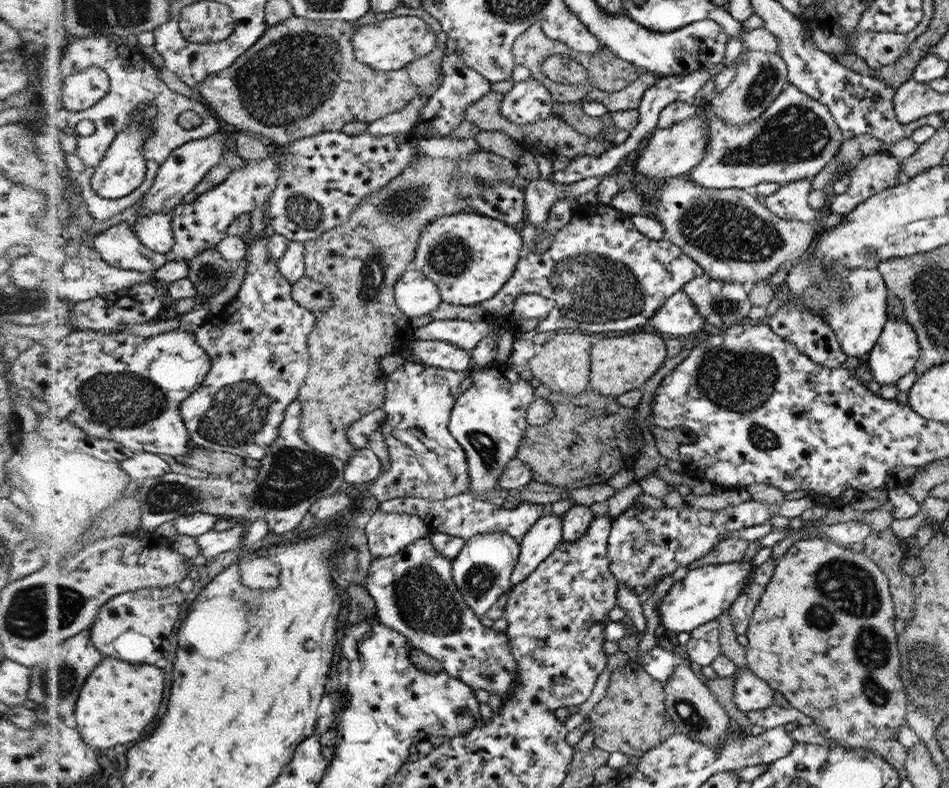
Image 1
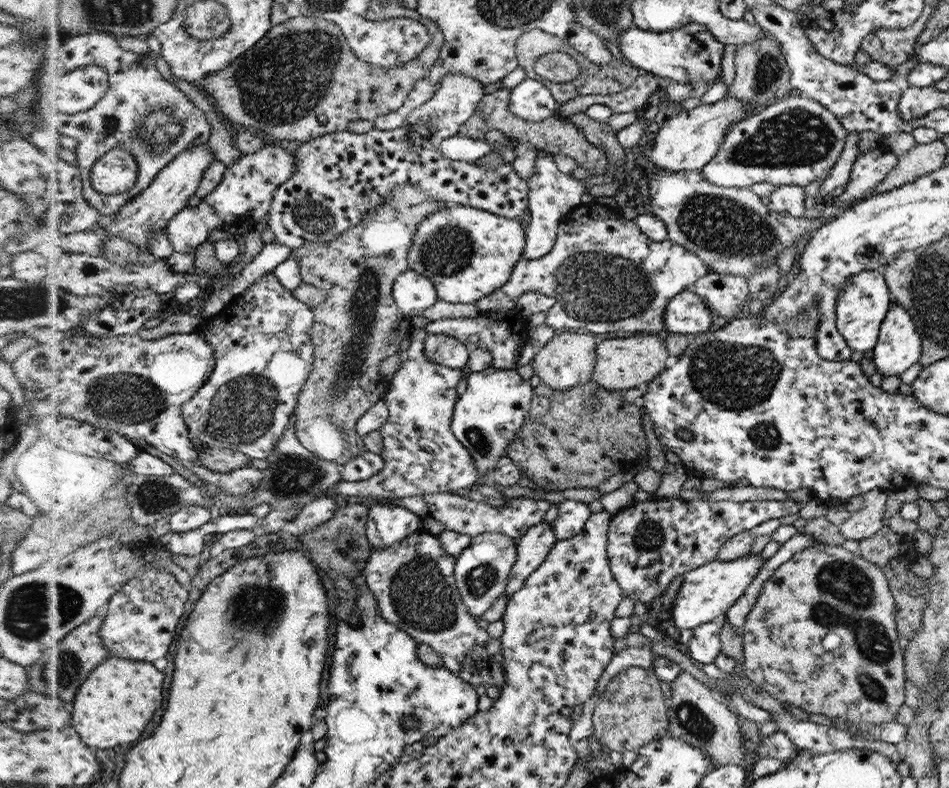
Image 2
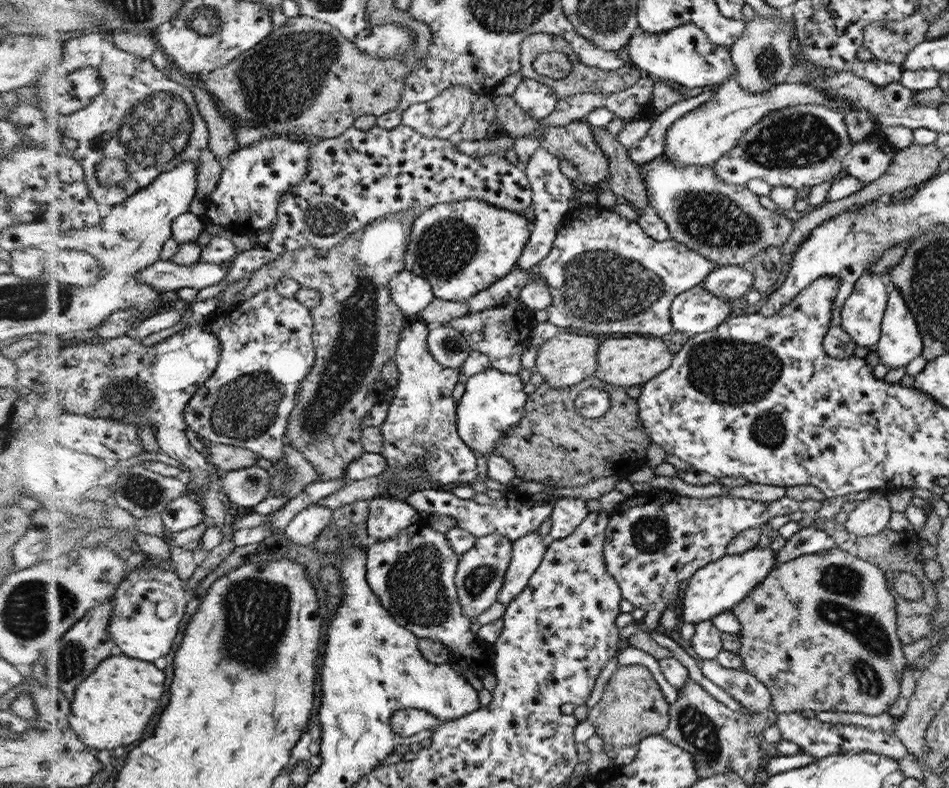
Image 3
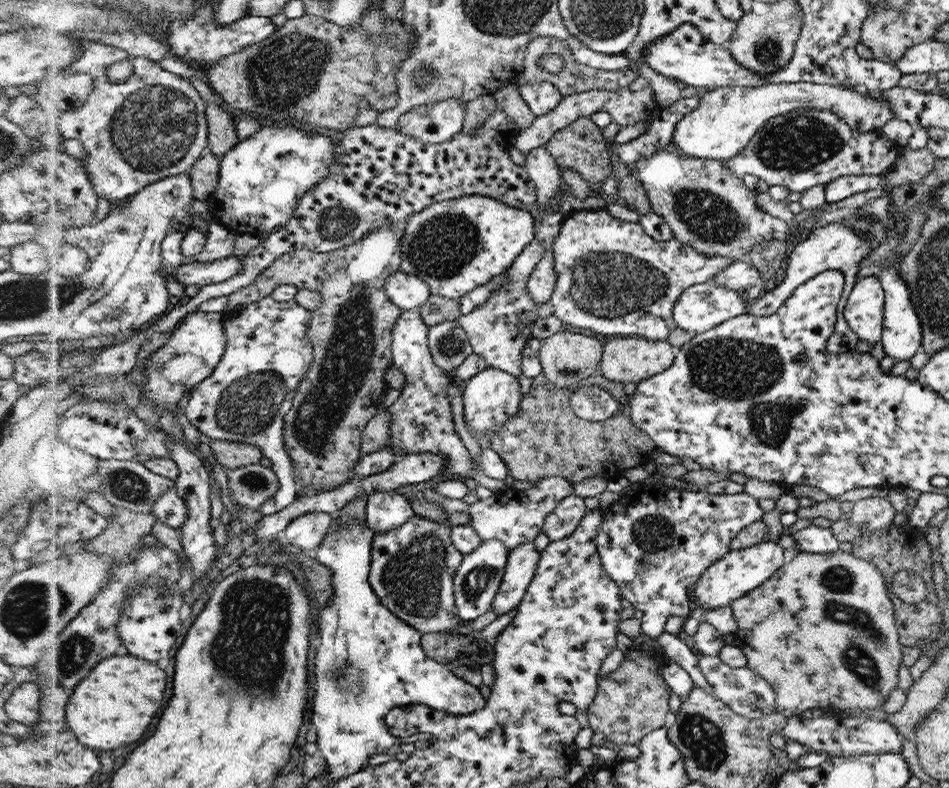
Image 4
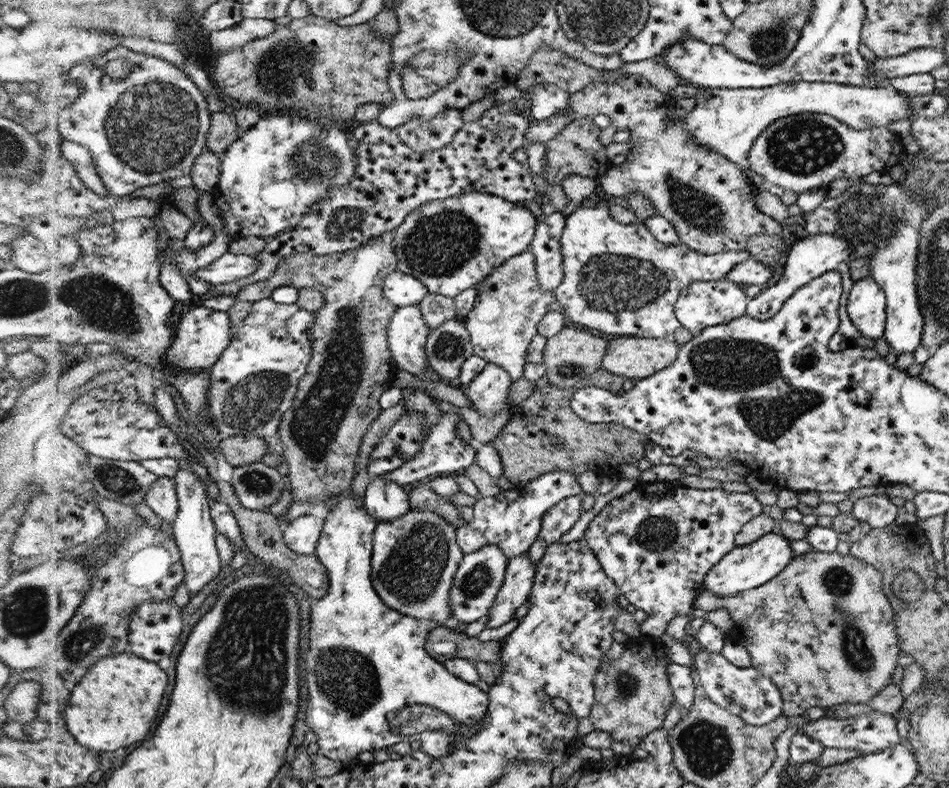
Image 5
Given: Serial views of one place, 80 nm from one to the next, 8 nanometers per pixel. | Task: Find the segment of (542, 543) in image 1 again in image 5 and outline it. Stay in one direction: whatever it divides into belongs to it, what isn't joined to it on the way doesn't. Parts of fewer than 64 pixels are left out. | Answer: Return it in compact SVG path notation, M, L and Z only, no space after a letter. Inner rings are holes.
M528 553L508 560L503 585L489 610L490 620L486 629L497 629L512 620L512 614L526 602L531 594L534 578L534 565Z

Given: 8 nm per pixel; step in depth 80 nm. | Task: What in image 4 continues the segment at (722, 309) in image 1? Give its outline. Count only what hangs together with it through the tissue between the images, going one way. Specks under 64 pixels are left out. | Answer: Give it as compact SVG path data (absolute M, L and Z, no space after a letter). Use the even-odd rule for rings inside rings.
M747 259L728 263L718 274L713 283L730 290L743 291L761 281L759 270Z

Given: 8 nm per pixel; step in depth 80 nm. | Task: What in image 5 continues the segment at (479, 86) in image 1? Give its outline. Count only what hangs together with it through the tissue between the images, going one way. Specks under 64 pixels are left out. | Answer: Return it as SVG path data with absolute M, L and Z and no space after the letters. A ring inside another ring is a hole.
M444 109L442 113L428 120L412 117L407 124L397 126L395 130L402 141L416 152L434 152L450 144L463 123L461 111Z

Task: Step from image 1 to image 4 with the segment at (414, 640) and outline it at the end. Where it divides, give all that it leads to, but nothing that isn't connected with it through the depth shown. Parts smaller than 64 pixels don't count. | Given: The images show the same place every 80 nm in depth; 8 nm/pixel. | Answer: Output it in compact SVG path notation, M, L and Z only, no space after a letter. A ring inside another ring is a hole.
M416 515L403 526L374 536L371 552L371 586L384 598L384 606L422 635L456 634L456 627L467 624L455 605L454 578L463 562L462 553L450 542L448 525Z

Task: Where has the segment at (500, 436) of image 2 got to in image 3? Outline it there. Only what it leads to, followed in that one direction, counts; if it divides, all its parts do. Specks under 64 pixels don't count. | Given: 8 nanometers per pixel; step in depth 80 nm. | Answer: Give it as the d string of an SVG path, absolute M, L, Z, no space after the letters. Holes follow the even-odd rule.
M489 367L484 372L468 378L466 391L459 404L459 434L472 450L489 458L499 440L512 426L519 425L526 406L526 392L520 376Z

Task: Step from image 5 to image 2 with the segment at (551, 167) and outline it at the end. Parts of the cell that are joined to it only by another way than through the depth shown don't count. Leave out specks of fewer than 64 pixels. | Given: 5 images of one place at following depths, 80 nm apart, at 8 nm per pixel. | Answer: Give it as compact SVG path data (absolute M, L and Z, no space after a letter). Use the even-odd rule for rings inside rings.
M498 89L491 94L485 94L477 104L475 111L485 114L487 124L494 130L503 132L511 141L532 144L538 151L549 153L550 155L564 155L572 158L579 165L584 165L589 171L590 182L598 182L608 166L608 160L600 147L594 146L588 142L582 134L582 131L569 120L559 119L556 116L541 120L540 122L530 122L523 118L518 118L509 111L508 89Z

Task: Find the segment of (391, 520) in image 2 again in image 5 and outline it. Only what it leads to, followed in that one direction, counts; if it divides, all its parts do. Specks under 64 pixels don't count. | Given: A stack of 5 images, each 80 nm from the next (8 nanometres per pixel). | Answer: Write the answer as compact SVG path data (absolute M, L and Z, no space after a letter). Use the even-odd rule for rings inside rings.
M372 476L364 493L364 507L375 521L384 522L403 517L409 510L408 494L394 480Z

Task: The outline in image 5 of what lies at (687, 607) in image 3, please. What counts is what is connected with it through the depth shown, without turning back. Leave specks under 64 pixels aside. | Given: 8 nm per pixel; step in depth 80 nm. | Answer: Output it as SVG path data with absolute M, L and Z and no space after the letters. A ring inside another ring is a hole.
M771 532L761 536L756 542L736 546L708 572L703 590L716 596L736 596L746 590L766 585L774 577L778 577L794 560L795 555L790 548L790 540L781 533Z

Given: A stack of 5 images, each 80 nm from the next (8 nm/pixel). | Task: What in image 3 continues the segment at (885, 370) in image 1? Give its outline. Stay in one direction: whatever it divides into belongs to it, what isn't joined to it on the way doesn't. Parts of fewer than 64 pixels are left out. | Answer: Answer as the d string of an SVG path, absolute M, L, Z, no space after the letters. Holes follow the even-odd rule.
M887 274L885 281L890 300L887 302L886 315L883 317L882 336L875 348L880 363L888 369L897 369L906 367L920 356L923 337L917 319L911 313L902 291L888 278Z

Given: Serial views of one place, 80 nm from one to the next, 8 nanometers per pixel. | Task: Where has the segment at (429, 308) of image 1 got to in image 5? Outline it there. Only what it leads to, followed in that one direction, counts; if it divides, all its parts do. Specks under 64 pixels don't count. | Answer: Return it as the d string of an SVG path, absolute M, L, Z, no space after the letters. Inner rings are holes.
M398 270L383 282L383 294L396 307L419 305L428 293L427 286L419 278Z

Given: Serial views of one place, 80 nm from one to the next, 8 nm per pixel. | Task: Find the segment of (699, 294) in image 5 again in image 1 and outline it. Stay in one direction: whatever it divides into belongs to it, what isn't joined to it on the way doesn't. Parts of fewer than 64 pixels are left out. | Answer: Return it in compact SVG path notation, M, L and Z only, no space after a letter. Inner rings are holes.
M682 290L667 298L662 308L654 314L650 326L663 336L682 338L699 330L705 332L706 318L703 318L690 295Z

